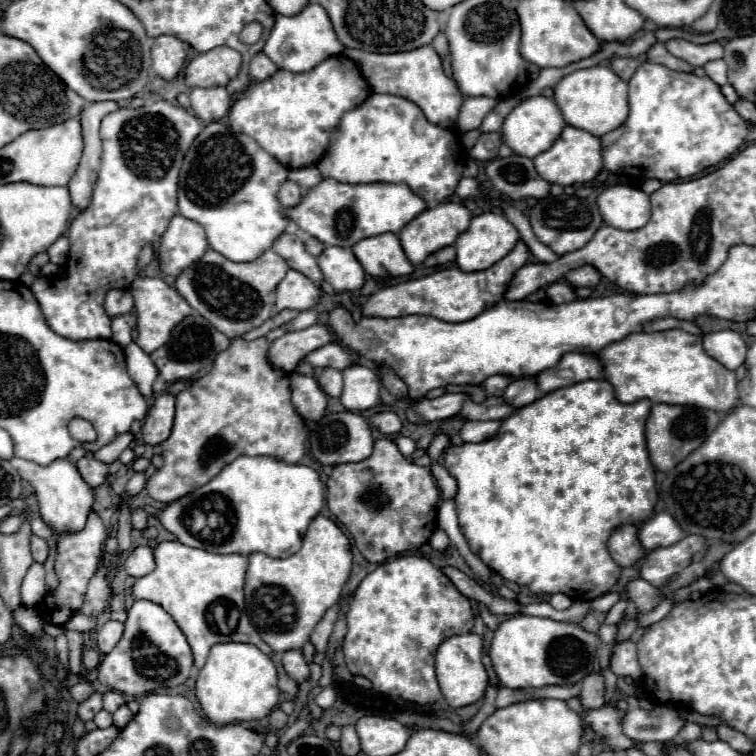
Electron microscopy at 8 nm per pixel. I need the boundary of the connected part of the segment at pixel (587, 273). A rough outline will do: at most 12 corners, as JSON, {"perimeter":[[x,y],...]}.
{"perimeter":[[593,266],[571,270],[571,286],[597,286],[601,274]]}

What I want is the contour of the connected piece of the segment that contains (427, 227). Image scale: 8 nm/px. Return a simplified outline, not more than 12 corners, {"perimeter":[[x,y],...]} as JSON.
{"perimeter":[[455,202],[427,208],[401,232],[411,264],[451,246],[471,212]]}

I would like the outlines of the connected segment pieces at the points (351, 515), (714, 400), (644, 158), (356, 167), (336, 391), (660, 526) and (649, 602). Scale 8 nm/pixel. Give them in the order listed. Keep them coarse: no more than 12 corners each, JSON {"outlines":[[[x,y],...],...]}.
{"outlines":[[[389,438],[337,464],[327,506],[375,564],[435,530],[439,490]],[[685,330],[597,356],[619,402],[729,412],[735,372]],[[643,62],[605,170],[685,180],[749,124],[707,76]],[[371,94],[317,166],[351,184],[403,182],[443,202],[457,134],[415,102]],[[325,368],[319,386],[325,394],[339,398],[343,376],[335,368]],[[669,512],[639,528],[645,550],[671,546],[685,530]],[[641,578],[629,582],[627,596],[641,614],[663,600],[659,588]]]}

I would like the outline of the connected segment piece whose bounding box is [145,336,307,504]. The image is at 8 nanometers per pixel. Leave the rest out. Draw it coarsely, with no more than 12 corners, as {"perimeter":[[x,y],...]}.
{"perimeter":[[233,338],[175,396],[171,504],[239,456],[297,464],[307,428],[267,338]]}

